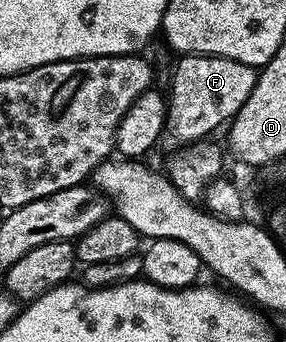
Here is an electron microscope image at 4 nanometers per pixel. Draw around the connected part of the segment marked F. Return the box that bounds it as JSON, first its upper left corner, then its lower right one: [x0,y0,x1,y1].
[169,55,257,143]

